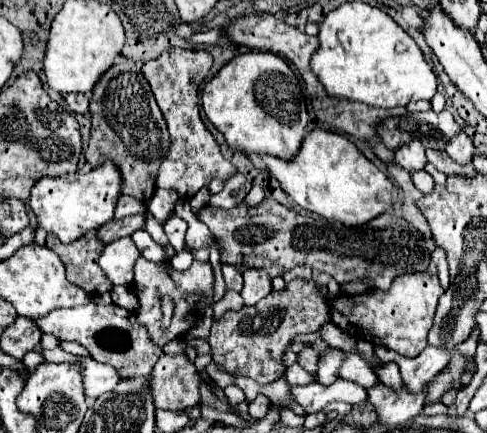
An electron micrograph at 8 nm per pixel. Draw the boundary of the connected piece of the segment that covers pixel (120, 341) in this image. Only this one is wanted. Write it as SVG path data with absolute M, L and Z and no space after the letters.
M89 303L73 309L57 309L35 321L41 325L43 333L51 333L63 341L81 343L95 361L113 365L121 377L149 377L155 363L163 355L163 349L151 343L145 327L137 323L135 315L117 305Z

